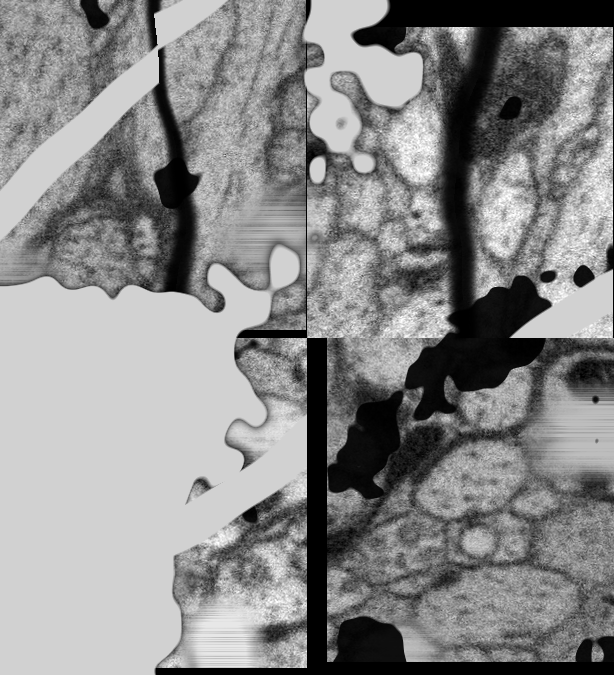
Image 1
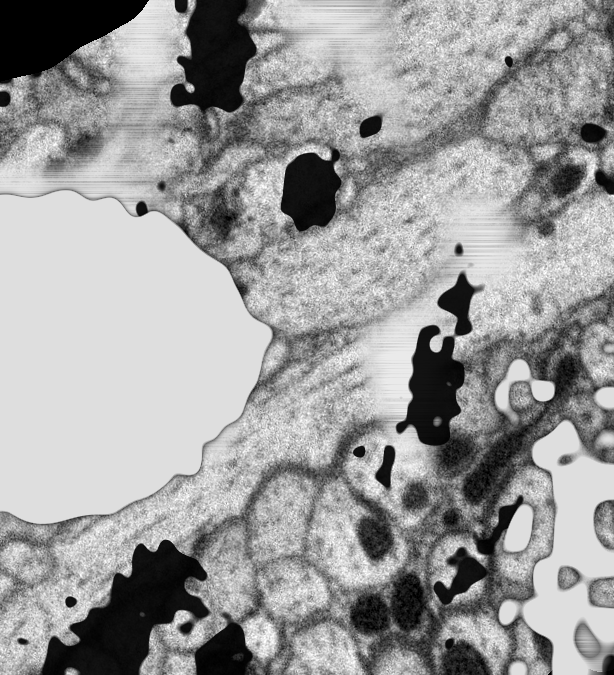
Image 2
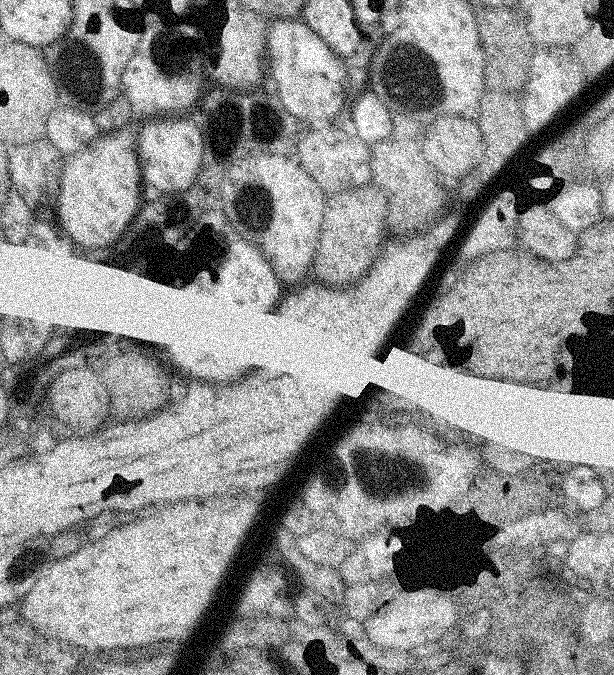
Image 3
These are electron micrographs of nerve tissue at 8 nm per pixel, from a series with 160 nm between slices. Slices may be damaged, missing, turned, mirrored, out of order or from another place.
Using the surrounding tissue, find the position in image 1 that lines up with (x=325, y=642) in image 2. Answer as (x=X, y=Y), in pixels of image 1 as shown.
(x=247, y=602)

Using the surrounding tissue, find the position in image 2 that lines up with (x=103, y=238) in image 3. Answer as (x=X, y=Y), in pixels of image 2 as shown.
(x=527, y=488)

